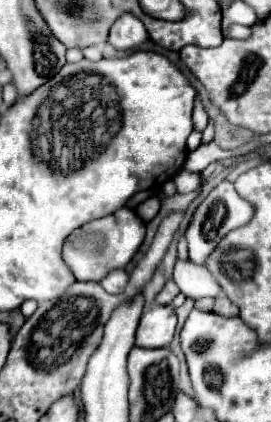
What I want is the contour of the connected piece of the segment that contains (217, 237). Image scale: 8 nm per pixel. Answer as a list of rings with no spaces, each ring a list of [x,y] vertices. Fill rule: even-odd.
[[[224,180],[220,182],[204,200],[202,204],[194,210],[192,220],[188,224],[186,230],[186,240],[188,240],[188,254],[190,260],[196,264],[204,264],[204,260],[208,258],[208,254],[218,246],[218,242],[234,228],[244,226],[246,222],[250,222],[250,218],[254,216],[254,206],[250,206],[250,202],[246,202],[236,190],[234,184]]]

